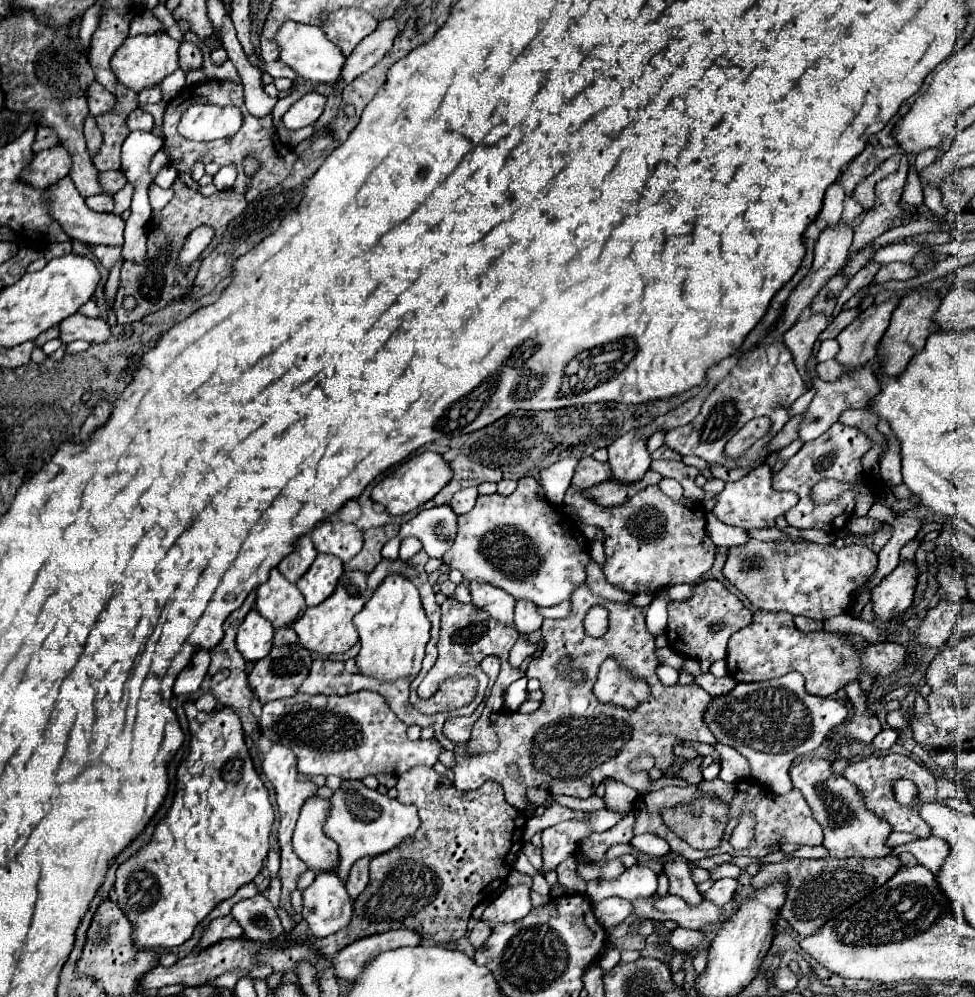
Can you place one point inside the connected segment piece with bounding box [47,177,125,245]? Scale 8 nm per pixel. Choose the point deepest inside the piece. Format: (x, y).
(67, 206)

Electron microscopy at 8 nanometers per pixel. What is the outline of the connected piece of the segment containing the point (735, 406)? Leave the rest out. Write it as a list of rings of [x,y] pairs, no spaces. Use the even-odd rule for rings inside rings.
[[[774,342],[767,349],[765,343],[757,345],[753,351],[749,351],[733,369],[731,373],[717,383],[713,393],[705,399],[701,413],[689,423],[679,429],[671,429],[665,437],[665,445],[671,449],[677,449],[681,455],[695,455],[705,459],[707,463],[719,463],[727,469],[735,467],[745,467],[745,469],[755,469],[761,463],[737,463],[733,459],[727,459],[723,455],[725,443],[753,417],[769,417],[773,421],[773,427],[765,441],[769,443],[781,429],[783,425],[791,419],[789,407],[793,405],[795,399],[799,399],[803,393],[807,393],[805,381],[799,375],[791,351],[781,342]]]

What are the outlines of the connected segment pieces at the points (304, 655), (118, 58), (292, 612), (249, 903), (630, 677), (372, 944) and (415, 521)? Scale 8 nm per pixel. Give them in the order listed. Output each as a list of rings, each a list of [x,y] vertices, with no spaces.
[[[299,641],[293,645],[273,645],[269,655],[263,657],[263,661],[257,661],[253,671],[249,673],[249,687],[253,689],[253,693],[257,695],[257,699],[261,703],[293,697],[293,695],[297,695],[301,681],[305,681],[305,677],[309,675],[311,663],[313,663],[311,651],[305,649]]]
[[[165,31],[127,37],[125,43],[121,45],[121,49],[117,49],[117,53],[113,55],[111,67],[123,85],[127,85],[129,89],[139,93],[143,87],[161,83],[169,73],[173,73],[175,69],[181,67],[179,65],[179,47],[181,47],[181,43],[177,39],[171,39]]]
[[[273,569],[271,577],[257,589],[255,609],[279,629],[303,615],[307,605],[301,591],[287,581],[279,569]]]
[[[261,893],[255,895],[253,899],[243,899],[243,901],[235,903],[231,909],[231,915],[241,925],[245,939],[267,941],[267,939],[283,933],[277,911],[269,903],[269,899],[263,897]]]
[[[609,657],[599,667],[593,693],[601,703],[635,709],[649,697],[649,685],[625,669],[615,657]]]
[[[401,927],[379,935],[369,935],[351,943],[349,947],[341,949],[341,953],[337,953],[331,963],[337,977],[355,981],[361,975],[361,971],[369,965],[369,961],[373,961],[379,953],[399,949],[405,945],[421,945],[421,941],[421,933],[417,935],[417,931]]]
[[[437,505],[419,511],[409,523],[401,527],[398,535],[382,548],[383,559],[399,558],[400,543],[405,537],[417,537],[429,557],[443,557],[457,537],[457,513],[451,505]]]

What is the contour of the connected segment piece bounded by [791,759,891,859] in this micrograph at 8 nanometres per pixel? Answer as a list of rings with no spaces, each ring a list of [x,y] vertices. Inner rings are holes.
[[[807,759],[799,765],[791,767],[791,781],[793,787],[803,793],[807,799],[813,817],[823,825],[823,847],[831,853],[831,857],[845,859],[845,857],[885,857],[891,849],[885,845],[891,827],[877,819],[871,811],[865,809],[861,795],[857,789],[845,779],[835,777],[831,771],[831,761],[825,759]]]

